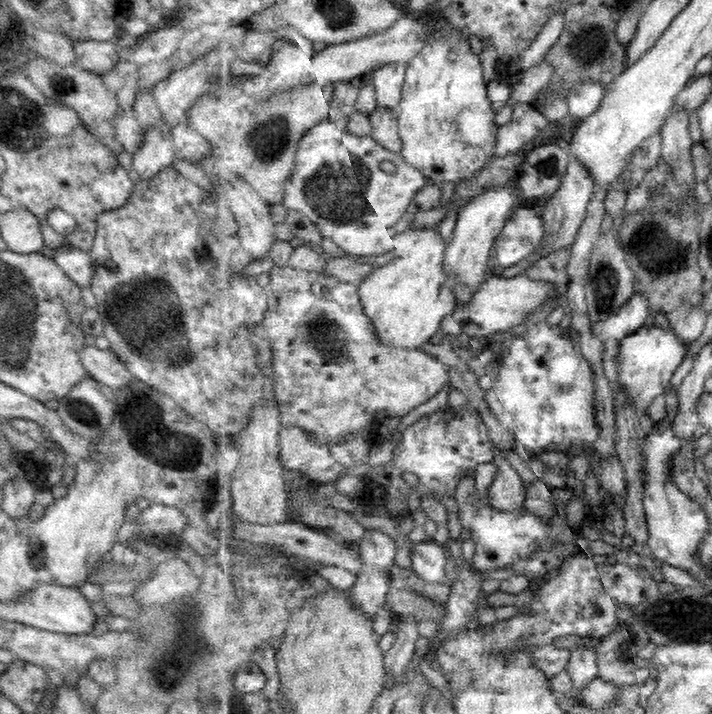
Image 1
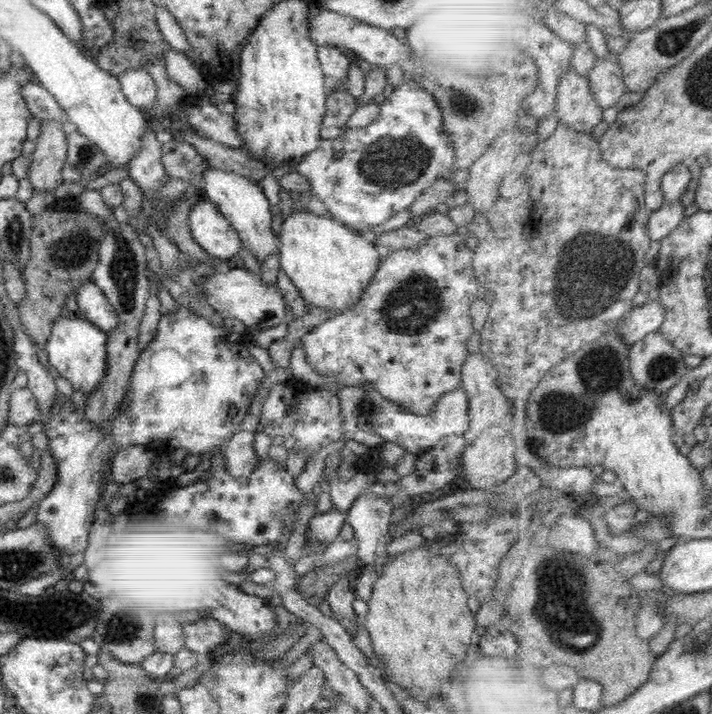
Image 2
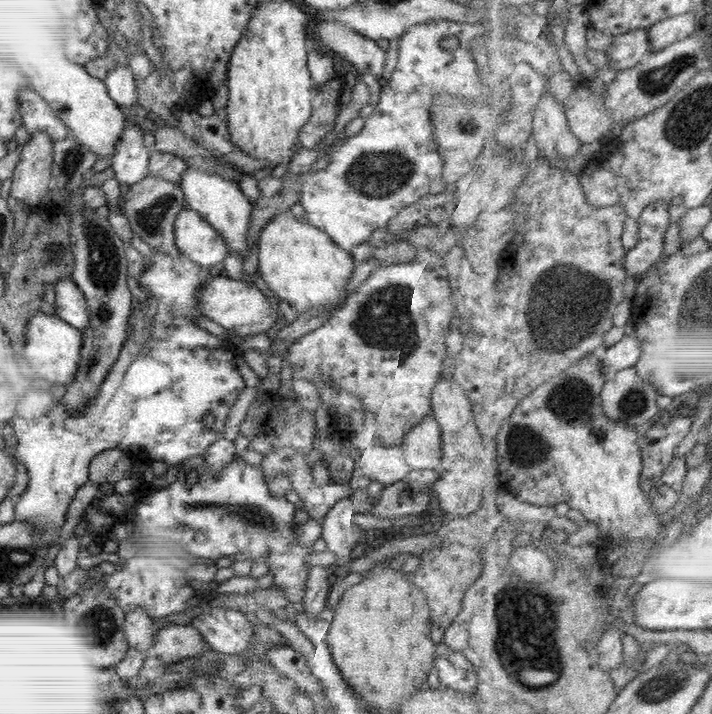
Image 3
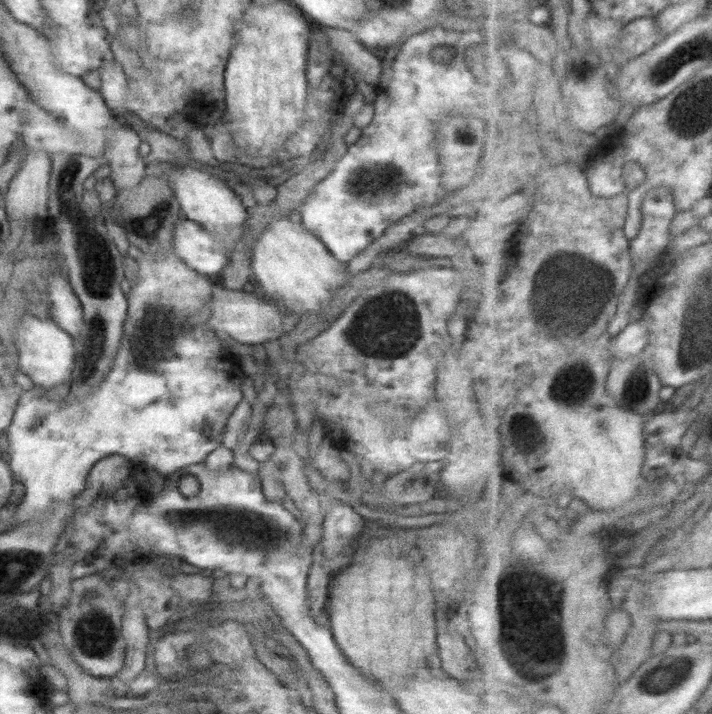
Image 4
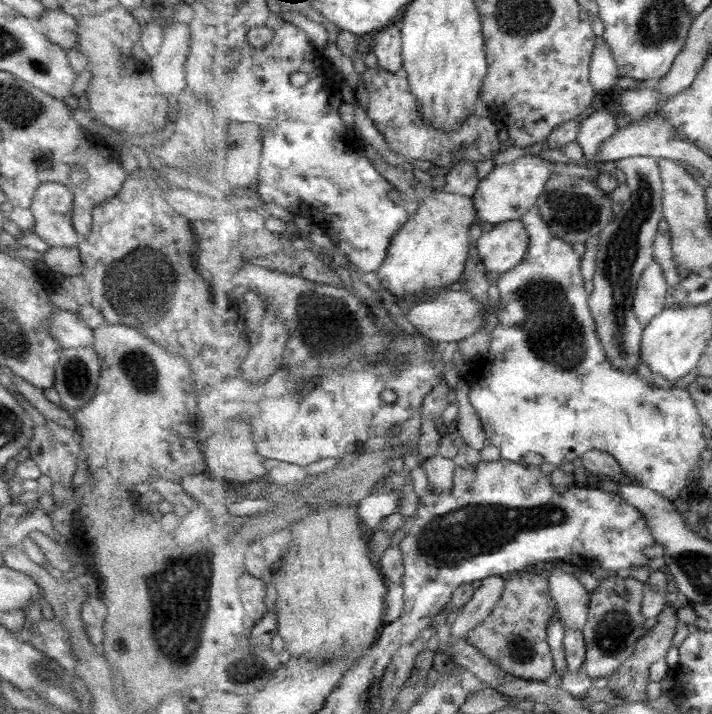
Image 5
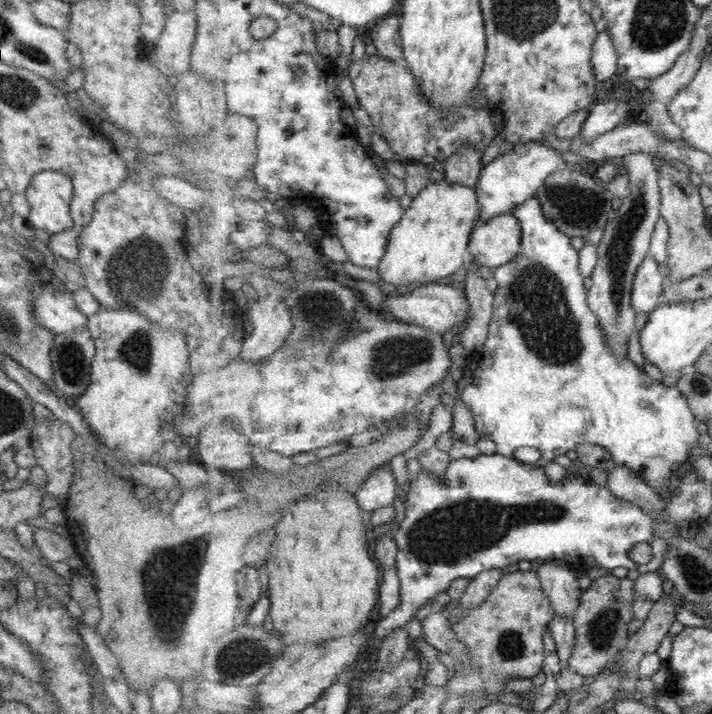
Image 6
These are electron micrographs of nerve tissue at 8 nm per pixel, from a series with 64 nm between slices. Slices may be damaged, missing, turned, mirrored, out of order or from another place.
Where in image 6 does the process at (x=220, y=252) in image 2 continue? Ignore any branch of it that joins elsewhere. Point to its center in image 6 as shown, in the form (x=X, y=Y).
(x=497, y=243)

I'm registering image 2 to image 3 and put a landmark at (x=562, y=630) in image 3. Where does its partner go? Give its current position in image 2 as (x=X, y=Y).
(x=598, y=592)

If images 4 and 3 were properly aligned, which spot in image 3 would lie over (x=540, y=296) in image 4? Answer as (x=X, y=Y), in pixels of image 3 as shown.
(x=537, y=305)

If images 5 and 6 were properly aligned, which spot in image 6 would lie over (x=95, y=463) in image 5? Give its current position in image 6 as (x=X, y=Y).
(x=89, y=452)

